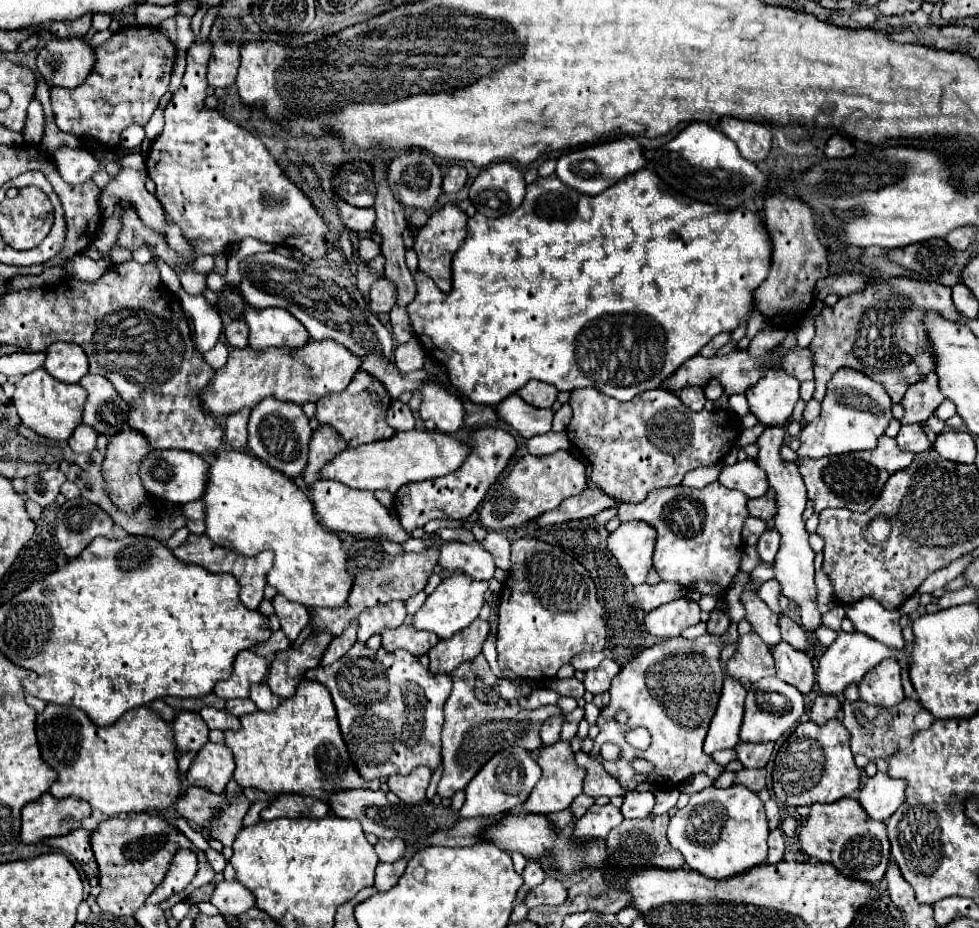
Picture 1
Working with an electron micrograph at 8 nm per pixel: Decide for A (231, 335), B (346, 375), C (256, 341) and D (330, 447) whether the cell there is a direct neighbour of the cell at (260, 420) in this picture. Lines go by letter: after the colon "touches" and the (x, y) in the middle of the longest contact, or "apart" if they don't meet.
A: apart
B: touches (277, 399)
C: apart
D: touches (307, 453)

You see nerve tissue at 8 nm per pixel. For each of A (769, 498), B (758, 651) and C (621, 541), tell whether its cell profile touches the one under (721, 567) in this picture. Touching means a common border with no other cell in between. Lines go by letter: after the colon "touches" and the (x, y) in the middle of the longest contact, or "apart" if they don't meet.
A: touches (746, 507)
B: apart
C: touches (652, 530)

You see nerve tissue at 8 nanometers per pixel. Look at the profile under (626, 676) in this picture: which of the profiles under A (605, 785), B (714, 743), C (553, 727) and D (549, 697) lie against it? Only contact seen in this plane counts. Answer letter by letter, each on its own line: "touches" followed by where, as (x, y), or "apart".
A: touches (607, 771)
B: touches (712, 717)
C: apart
D: apart

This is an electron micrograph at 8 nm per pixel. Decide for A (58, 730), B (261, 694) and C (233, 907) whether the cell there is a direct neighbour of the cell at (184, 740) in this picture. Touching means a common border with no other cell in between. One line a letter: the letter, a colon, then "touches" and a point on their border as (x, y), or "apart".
A: touches (173, 738)
B: apart
C: apart

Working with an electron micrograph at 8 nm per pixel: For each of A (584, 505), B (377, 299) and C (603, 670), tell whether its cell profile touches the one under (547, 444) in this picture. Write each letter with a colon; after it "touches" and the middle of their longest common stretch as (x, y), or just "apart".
A: apart
B: apart
C: apart

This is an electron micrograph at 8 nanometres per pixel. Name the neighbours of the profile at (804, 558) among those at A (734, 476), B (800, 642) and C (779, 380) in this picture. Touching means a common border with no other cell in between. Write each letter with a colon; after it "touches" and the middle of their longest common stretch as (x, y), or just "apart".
A: touches (763, 471)
B: touches (807, 633)
C: touches (775, 426)

